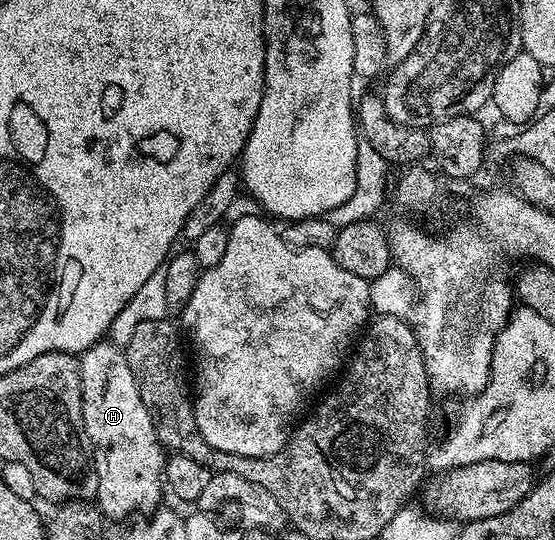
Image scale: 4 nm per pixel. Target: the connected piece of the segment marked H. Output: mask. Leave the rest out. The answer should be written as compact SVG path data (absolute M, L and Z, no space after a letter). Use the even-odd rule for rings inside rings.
M109 339L98 341L89 347L77 361L79 382L83 392L83 436L89 446L93 464L97 471L97 495L95 501L104 518L119 521L130 513L147 515L160 504L163 493L165 497L165 450L157 439L155 424L151 413L141 399L141 391L137 387L137 379L133 379L133 371L127 362L126 352L114 345Z

